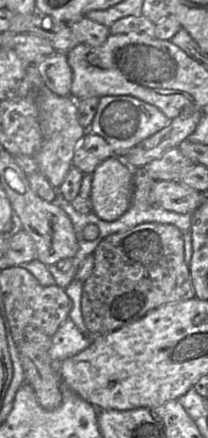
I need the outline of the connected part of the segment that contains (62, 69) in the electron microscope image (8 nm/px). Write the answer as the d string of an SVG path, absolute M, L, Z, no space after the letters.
M55 51L34 64L48 89L59 96L70 96L72 70L66 54Z

